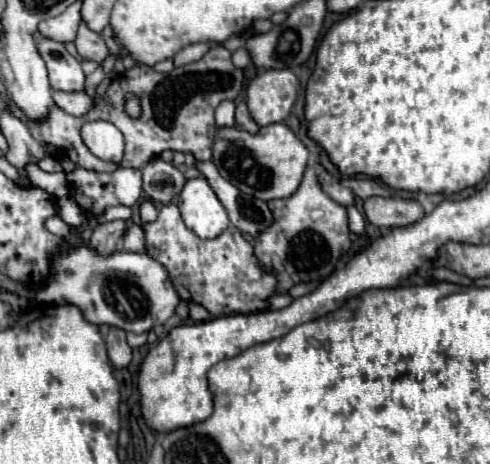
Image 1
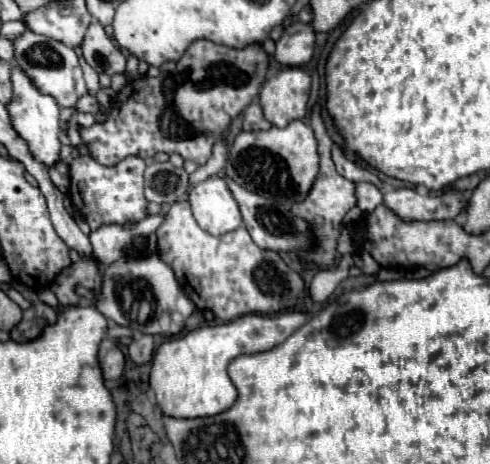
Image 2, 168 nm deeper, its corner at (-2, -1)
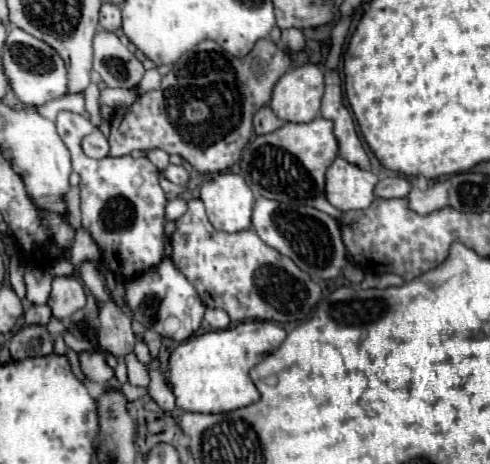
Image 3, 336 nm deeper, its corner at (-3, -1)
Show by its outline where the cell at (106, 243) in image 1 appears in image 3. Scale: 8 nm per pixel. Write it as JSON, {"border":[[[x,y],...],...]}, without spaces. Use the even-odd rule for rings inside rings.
{"border":[[[56,276],[52,280],[52,292],[50,292],[48,306],[54,318],[64,320],[72,316],[74,312],[78,312],[80,308],[84,308],[84,304],[86,304],[86,294],[78,280],[68,278],[68,276]]]}

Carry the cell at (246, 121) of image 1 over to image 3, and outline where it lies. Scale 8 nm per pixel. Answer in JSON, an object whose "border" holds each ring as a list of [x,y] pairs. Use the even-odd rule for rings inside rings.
{"border":[[[270,106],[260,108],[260,110],[256,112],[256,116],[254,116],[254,132],[256,132],[256,134],[270,134],[270,132],[282,128],[284,124],[286,124],[286,122],[280,120],[280,118],[272,112]]]}

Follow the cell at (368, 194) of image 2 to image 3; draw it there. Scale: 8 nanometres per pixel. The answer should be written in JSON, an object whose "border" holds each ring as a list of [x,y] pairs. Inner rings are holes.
{"border":[[[392,176],[392,178],[382,178],[380,184],[376,186],[376,196],[380,198],[404,198],[410,192],[410,180]]]}

